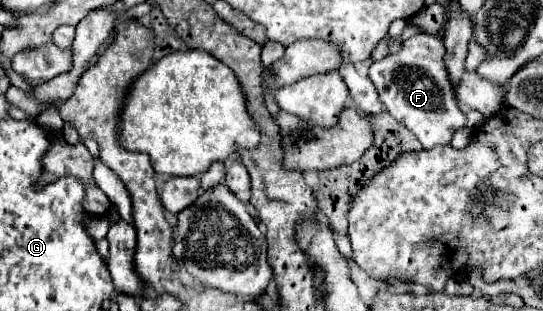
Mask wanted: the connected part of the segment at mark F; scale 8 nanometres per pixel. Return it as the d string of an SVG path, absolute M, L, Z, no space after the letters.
M418 34L402 42L402 48L368 68L368 78L378 90L380 102L390 116L402 122L426 150L448 144L452 134L466 124L464 112L458 108L454 90L444 68L444 42L440 36Z

